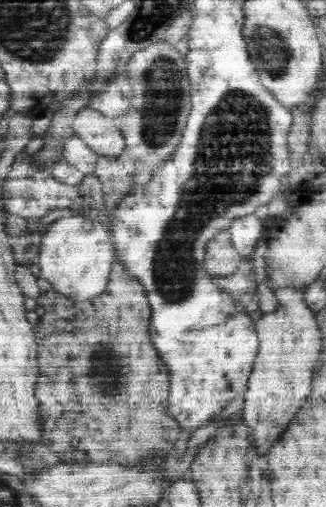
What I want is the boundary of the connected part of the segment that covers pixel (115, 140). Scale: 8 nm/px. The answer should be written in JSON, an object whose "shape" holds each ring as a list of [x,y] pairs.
{"shape":[[[81,108],[72,121],[74,135],[80,136],[99,156],[118,156],[125,141],[114,119],[92,108]]]}

